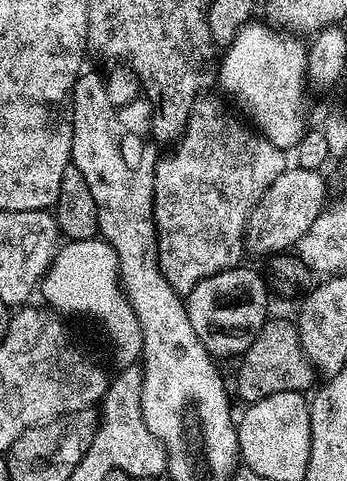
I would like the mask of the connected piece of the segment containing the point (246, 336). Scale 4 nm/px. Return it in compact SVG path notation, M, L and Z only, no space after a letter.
M237 264L202 280L186 295L190 328L198 332L198 340L202 340L213 359L235 359L243 356L250 344L254 344L254 336L258 336L270 317L268 294L270 290L263 277L260 279L254 271L247 270L244 264Z

